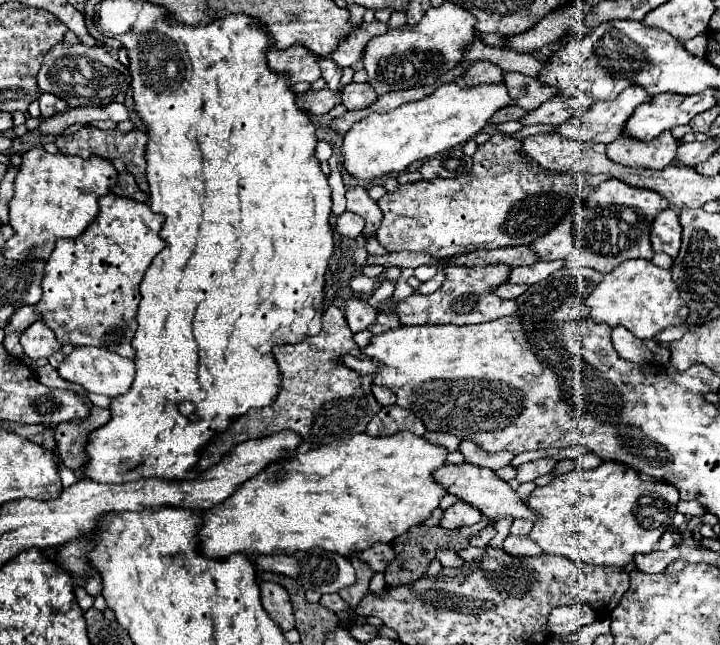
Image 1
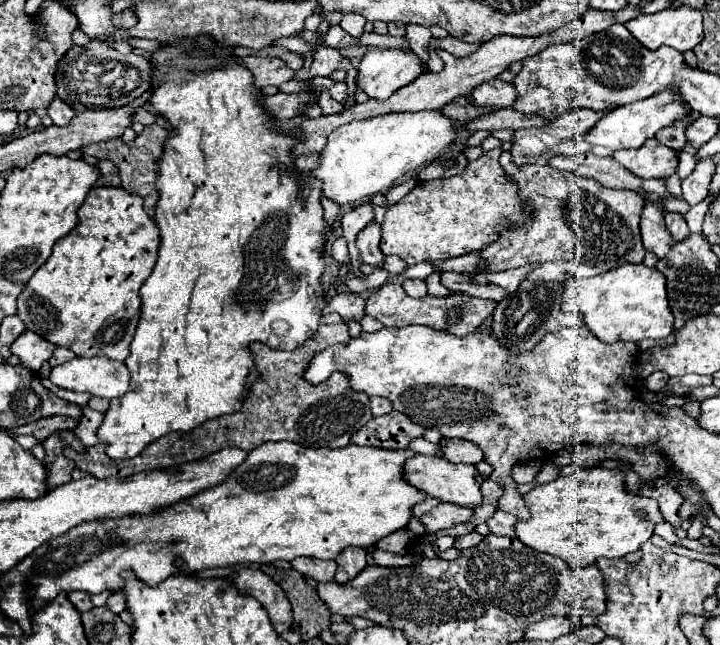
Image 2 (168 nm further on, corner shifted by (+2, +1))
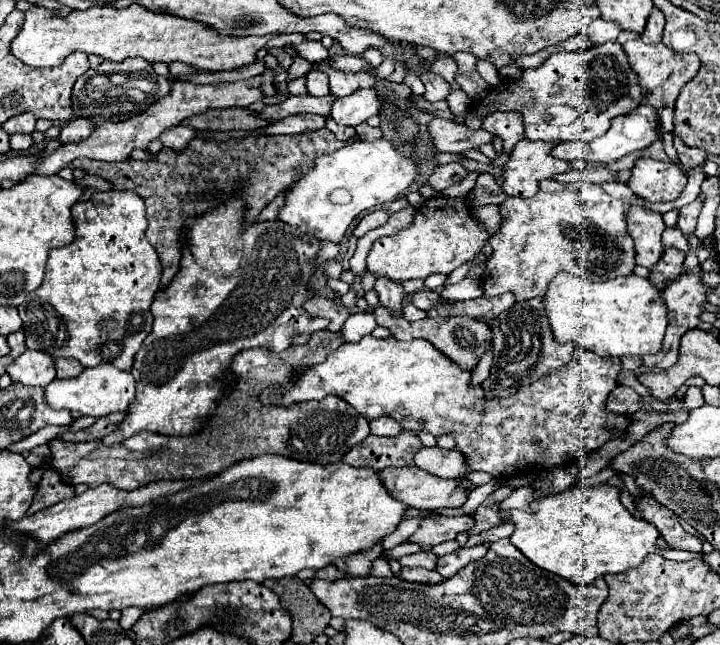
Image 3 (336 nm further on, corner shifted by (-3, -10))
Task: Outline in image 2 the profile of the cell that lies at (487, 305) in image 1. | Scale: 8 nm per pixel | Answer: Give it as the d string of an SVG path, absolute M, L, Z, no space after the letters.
M384 284L378 290L372 290L366 298L366 314L380 320L388 328L402 328L408 324L424 324L434 330L444 330L454 336L466 336L478 328L486 316L494 312L496 304L492 300L480 300L480 298L466 298L462 294L448 296L448 298L432 298L424 296L420 300L414 300L404 294L400 284Z

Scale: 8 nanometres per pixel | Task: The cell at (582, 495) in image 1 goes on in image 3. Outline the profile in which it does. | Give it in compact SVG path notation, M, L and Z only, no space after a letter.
M591 485L535 499L531 513L511 511L511 521L517 527L509 539L535 565L577 585L589 585L607 573L639 567L645 555L657 551L659 531L651 523L635 519L621 505L619 495L621 491L613 485Z

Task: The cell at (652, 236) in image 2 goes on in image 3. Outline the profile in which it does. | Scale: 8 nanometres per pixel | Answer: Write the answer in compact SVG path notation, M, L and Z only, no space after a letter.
M629 207L629 235L635 239L637 263L643 267L653 267L661 259L663 243L661 235L665 231L663 215L643 209L643 207Z

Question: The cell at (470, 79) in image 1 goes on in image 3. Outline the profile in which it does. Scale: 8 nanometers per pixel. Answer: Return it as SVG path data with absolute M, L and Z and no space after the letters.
M495 111L483 119L483 129L497 135L503 141L503 151L511 153L513 145L521 141L523 135L523 119L517 111Z

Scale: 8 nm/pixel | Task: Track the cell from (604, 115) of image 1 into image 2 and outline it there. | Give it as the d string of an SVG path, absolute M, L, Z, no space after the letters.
M578 108L572 110L564 116L558 116L556 120L544 124L542 128L524 128L524 130L516 130L514 138L512 138L512 162L516 166L524 166L524 164L542 164L546 160L550 160L552 156L576 156L576 154L586 154L588 152L588 142L580 140L580 136L584 136L604 114L602 112L592 112L588 108Z

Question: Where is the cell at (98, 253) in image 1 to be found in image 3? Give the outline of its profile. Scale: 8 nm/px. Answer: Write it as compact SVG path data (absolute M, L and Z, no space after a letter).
M107 191L93 193L89 201L75 203L71 213L77 227L75 241L49 253L41 287L17 307L19 317L23 319L27 347L49 353L51 357L73 357L81 361L83 367L113 363L115 367L129 371L135 353L151 331L153 315L149 307L161 287L161 263L155 247L145 237L145 203L133 191Z

